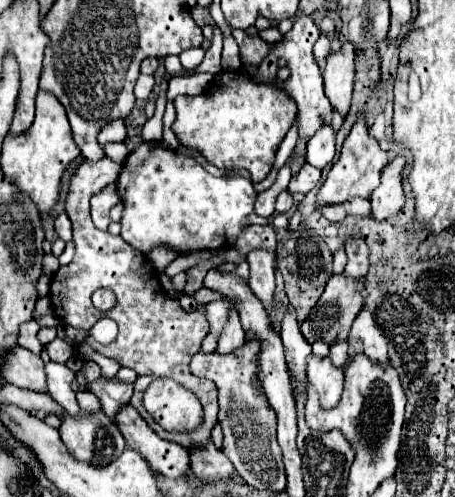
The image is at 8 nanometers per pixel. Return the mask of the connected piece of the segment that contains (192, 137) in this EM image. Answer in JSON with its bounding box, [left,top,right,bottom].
[172,73,296,183]

